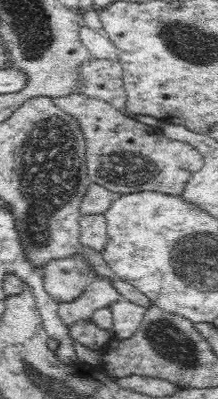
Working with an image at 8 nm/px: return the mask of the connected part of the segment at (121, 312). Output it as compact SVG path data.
M126 300L114 302L108 308L112 317L111 334L119 340L130 338L138 330L147 309Z

